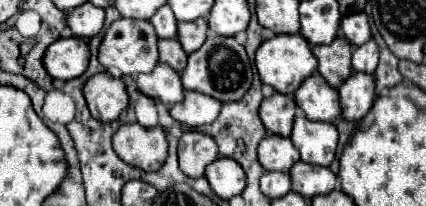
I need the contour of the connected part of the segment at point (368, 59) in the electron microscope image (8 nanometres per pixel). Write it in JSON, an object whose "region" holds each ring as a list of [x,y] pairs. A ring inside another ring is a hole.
{"region":[[[368,40],[364,46],[354,50],[352,70],[364,72],[364,74],[374,74],[376,66],[378,66],[378,46],[376,46],[374,40]]]}

